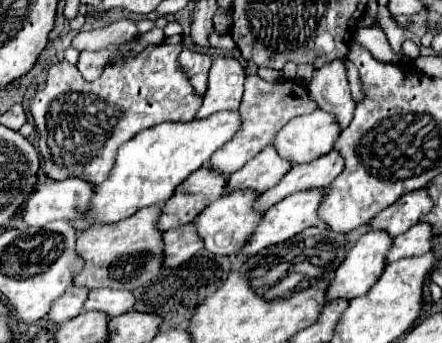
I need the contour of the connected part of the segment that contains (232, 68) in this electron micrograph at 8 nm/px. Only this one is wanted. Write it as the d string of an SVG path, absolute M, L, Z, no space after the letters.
M218 56L208 74L208 90L196 118L206 118L222 110L238 110L244 92L244 68L234 58Z

